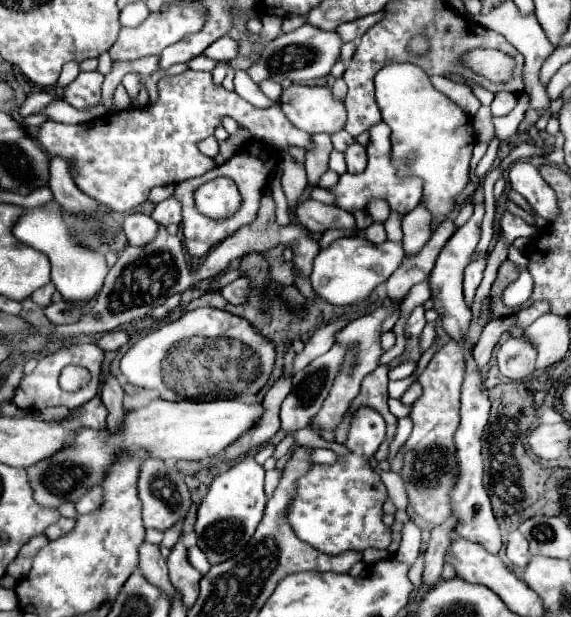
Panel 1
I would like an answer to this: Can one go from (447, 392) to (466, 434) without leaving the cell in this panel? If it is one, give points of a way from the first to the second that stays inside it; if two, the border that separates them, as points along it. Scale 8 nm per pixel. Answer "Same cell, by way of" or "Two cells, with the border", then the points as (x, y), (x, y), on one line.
Two cells, with the border (453, 487), (458, 477), (457, 448), (453, 439), (461, 422), (459, 411), (461, 408), (461, 387), (464, 381), (467, 350)

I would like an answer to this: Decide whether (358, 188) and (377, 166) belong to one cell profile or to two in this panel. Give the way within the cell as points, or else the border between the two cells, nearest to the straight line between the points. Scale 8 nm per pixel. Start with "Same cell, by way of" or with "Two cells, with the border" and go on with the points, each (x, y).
Same cell, by way of (366, 178)

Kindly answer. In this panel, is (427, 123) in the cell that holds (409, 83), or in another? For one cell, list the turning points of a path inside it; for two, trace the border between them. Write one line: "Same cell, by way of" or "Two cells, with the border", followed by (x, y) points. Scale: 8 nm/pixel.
Same cell, by way of (415, 106)

